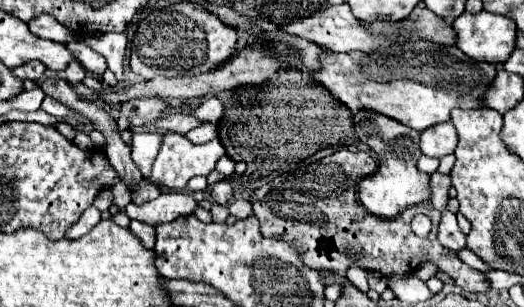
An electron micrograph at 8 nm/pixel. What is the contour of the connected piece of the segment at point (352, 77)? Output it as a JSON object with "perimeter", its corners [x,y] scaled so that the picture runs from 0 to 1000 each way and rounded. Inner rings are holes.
{"perimeter":[[[796,134],[796,179],[777,173],[773,160],[758,160],[750,179],[754,186],[742,199],[723,199],[723,173],[639,173],[616,160],[616,173],[609,173],[613,212],[605,231],[594,238],[594,257],[616,277],[674,368],[700,355],[746,381],[784,420],[811,427],[815,414],[857,394],[857,375],[868,349],[918,349],[918,316],[948,238],[941,205],[887,186],[868,147]],[[723,231],[735,244],[723,244]]]}

